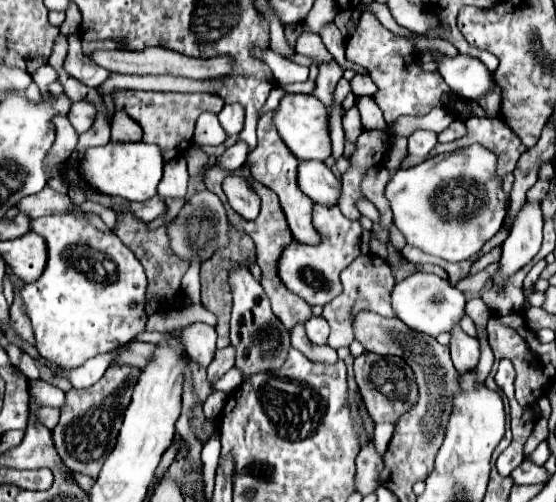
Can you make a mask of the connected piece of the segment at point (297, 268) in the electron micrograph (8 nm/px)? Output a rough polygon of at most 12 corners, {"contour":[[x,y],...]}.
{"contour":[[316,203],[320,243],[292,239],[278,277],[308,305],[326,305],[370,231]]}

